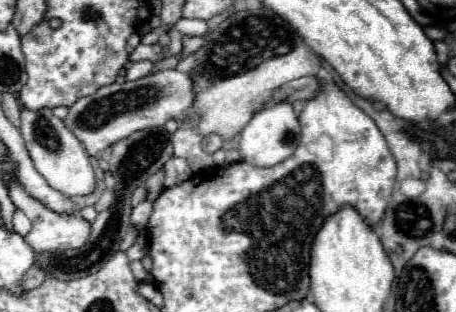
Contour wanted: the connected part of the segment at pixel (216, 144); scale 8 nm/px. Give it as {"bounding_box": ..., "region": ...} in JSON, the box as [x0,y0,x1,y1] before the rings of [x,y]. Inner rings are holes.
{"bounding_box":[202,135,224,153],"region":[[[206,135],[206,139],[202,139],[202,149],[208,153],[222,149],[222,145],[224,145],[224,139],[220,135]]]}

